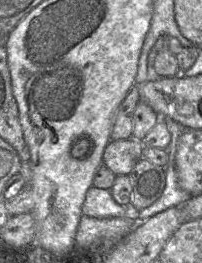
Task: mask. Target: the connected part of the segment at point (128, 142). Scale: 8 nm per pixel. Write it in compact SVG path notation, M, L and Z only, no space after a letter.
M133 137L111 140L104 149L103 165L116 176L129 175L135 164L143 158L144 145Z

